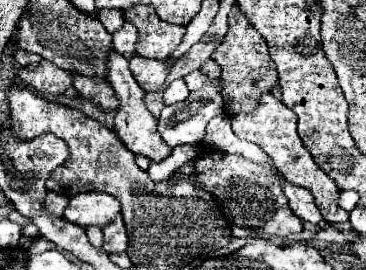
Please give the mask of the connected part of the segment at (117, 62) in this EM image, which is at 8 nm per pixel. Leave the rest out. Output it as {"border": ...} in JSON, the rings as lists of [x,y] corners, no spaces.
{"border":[[[112,52],[112,58],[108,62],[108,80],[116,92],[116,96],[120,98],[120,108],[114,116],[114,132],[118,134],[118,138],[122,138],[122,142],[134,152],[134,154],[142,154],[148,156],[152,162],[160,162],[162,158],[166,158],[172,150],[168,150],[168,146],[164,146],[164,140],[160,138],[160,134],[156,134],[156,118],[146,110],[142,98],[144,98],[144,90],[140,90],[140,84],[134,80],[130,68],[128,68],[128,60],[122,54]]]}

